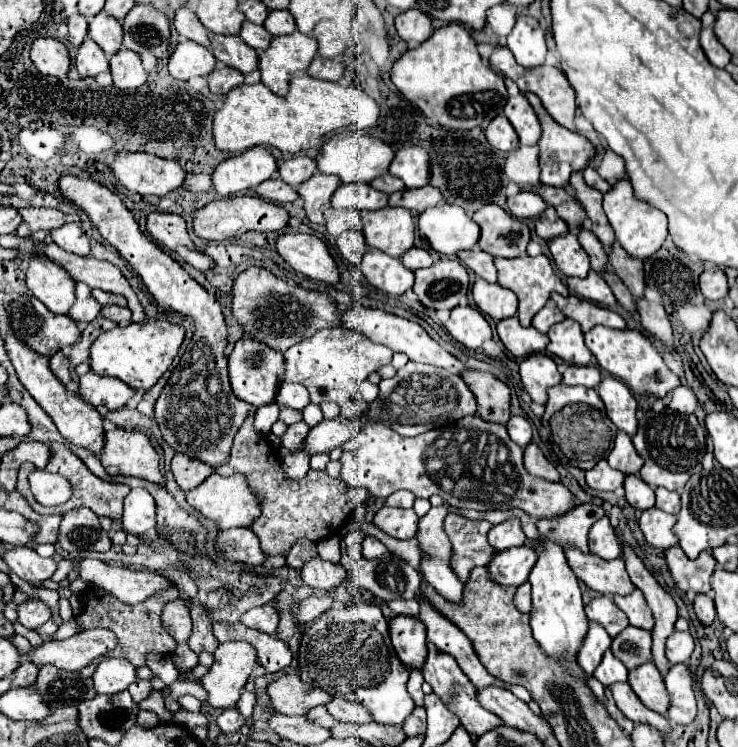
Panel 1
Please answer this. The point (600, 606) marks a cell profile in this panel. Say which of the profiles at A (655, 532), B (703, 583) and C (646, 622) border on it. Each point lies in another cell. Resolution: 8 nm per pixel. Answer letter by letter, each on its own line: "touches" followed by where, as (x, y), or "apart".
A: apart
B: apart
C: touches (620, 609)

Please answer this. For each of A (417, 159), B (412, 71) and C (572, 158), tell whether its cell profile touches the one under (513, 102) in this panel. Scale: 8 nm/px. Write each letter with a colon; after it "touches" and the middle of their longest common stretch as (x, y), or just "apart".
A: apart
B: touches (505, 104)
C: touches (537, 119)

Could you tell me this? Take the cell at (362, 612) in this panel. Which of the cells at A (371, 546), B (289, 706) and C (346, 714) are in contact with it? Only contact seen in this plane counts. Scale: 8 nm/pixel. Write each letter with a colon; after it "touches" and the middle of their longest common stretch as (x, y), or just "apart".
A: apart
B: touches (314, 687)
C: touches (359, 701)

